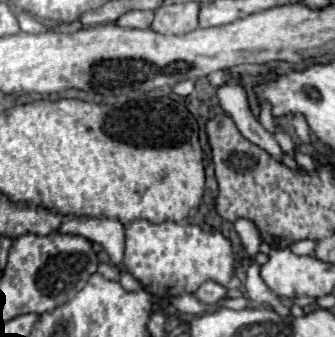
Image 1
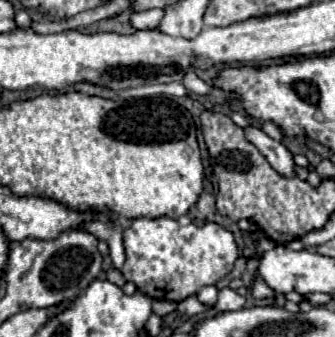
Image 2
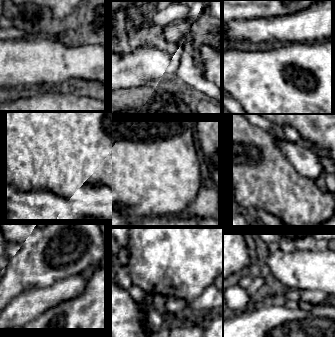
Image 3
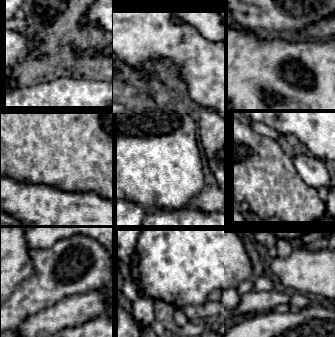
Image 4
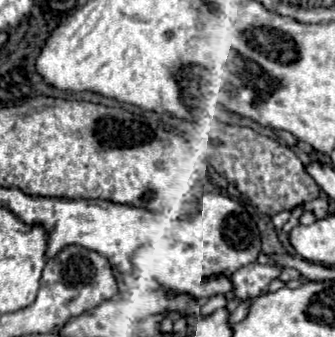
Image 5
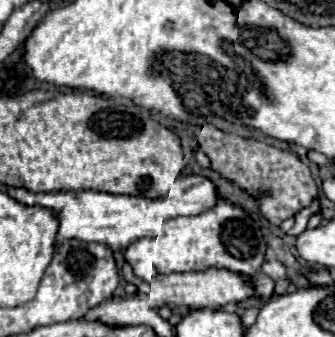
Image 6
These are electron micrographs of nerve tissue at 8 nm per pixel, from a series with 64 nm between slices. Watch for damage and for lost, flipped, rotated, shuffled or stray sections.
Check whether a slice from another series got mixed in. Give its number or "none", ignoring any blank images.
none

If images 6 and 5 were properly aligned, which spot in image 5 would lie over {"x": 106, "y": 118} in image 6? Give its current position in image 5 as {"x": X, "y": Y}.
{"x": 107, "y": 125}

